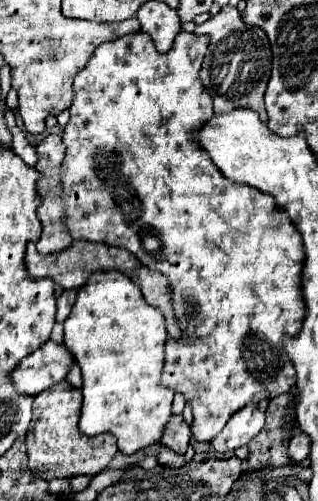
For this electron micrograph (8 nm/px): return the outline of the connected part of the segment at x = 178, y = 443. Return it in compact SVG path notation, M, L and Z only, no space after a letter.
M174 415L166 427L166 435L162 437L162 443L172 449L174 453L184 455L190 445L190 427L184 421L182 415Z

